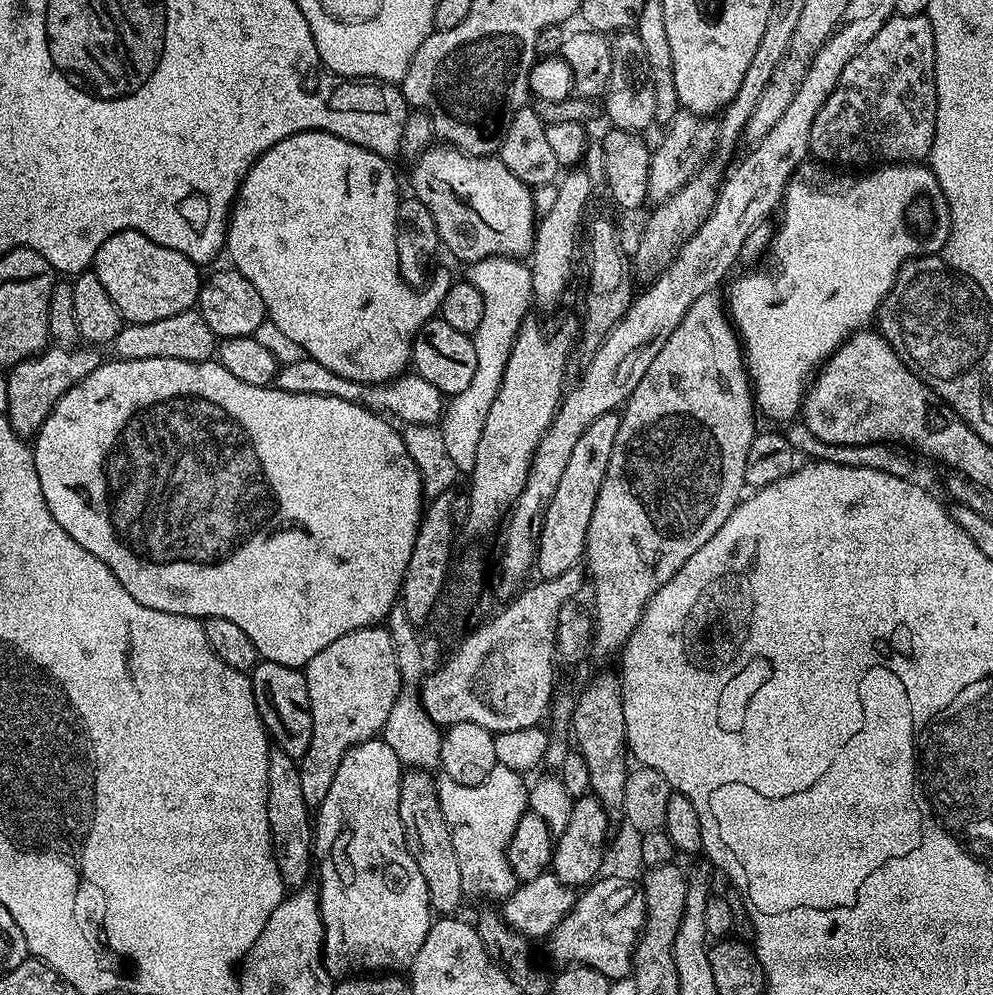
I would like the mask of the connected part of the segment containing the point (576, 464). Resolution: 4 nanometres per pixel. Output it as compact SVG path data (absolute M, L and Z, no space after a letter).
M607 412L590 422L566 461L558 490L554 490L538 525L534 568L537 573L541 572L539 575L543 579L558 578L558 574L566 574L566 570L577 567L585 559L586 534L594 515L594 502L598 502L598 490L602 490L610 454L614 454L614 438L618 438L619 425L620 416L616 412Z

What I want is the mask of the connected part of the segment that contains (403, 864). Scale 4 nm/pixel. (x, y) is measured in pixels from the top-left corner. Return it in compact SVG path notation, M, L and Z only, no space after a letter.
M373 738L355 744L349 752L344 754L342 762L338 762L338 774L334 774L334 783L330 785L330 794L321 800L318 811L314 816L314 856L320 860L320 913L324 923L324 968L334 978L348 978L353 974L396 974L404 968L411 969L418 950L422 950L422 942L426 942L426 934L432 929L434 909L428 891L426 890L426 878L418 871L418 865L414 858L410 858L410 850L406 846L406 838L402 830L402 818L398 818L398 794L400 793L400 778L402 775L402 763L398 754L391 749L381 738Z

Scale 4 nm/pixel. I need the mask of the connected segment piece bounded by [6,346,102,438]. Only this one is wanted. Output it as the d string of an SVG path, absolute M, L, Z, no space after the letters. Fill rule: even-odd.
M49 346L39 356L15 364L7 373L8 411L10 426L21 438L35 437L36 431L46 422L50 410L68 390L74 387L82 377L90 375L102 362L97 349L92 346L80 346L77 352L71 352L68 346Z

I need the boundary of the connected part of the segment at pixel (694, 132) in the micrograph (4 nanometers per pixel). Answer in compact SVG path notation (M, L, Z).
M679 111L676 117L663 129L664 137L660 145L655 145L650 162L650 182L648 183L648 199L653 205L659 205L679 190L691 179L702 165L717 149L717 121L702 118L693 112Z

